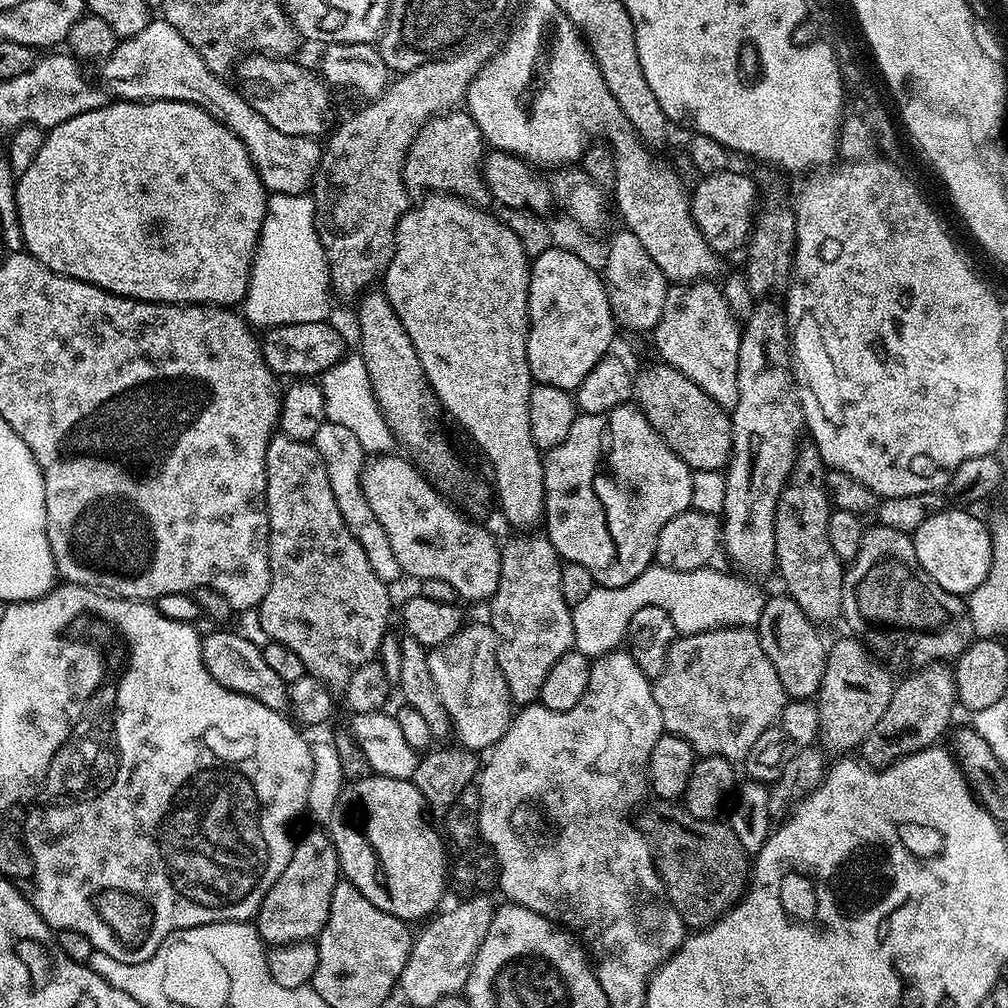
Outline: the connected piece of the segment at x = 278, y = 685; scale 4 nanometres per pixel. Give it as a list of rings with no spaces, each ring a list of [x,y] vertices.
[[[212,632],[201,639],[200,645],[206,670],[210,670],[212,677],[222,686],[231,692],[254,698],[275,712],[284,712],[289,707],[288,685],[268,665],[259,643],[256,645],[254,641],[236,632]]]

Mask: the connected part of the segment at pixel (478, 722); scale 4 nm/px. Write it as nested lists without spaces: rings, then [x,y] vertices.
[[[465,623],[446,642],[427,649],[430,678],[452,723],[451,735],[462,748],[487,750],[512,725],[514,701],[498,666],[496,635],[491,623]]]

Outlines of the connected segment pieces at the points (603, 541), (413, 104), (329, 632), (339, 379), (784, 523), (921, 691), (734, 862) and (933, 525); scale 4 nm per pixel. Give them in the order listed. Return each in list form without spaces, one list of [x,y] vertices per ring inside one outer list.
[[[631,403],[623,404],[622,406],[614,406],[614,410],[606,410],[602,414],[590,414],[585,412],[577,415],[576,421],[570,426],[570,434],[566,434],[566,438],[562,438],[562,442],[558,446],[547,449],[544,456],[544,515],[543,519],[548,520],[548,529],[546,535],[550,543],[556,547],[556,553],[559,554],[561,561],[569,564],[577,564],[578,566],[586,566],[586,570],[590,570],[590,574],[596,579],[597,585],[602,588],[617,588],[618,586],[626,586],[626,582],[634,582],[634,578],[638,578],[638,574],[645,572],[648,567],[656,559],[656,547],[658,546],[658,534],[662,534],[662,526],[666,526],[666,522],[670,522],[670,518],[674,518],[678,514],[689,511],[693,507],[692,502],[692,473],[693,469],[689,468],[688,464],[682,458],[678,458],[674,454],[674,450],[665,442],[660,435],[650,426],[650,422],[639,410],[639,407],[633,406]]]
[[[481,38],[472,41],[445,60],[426,62],[414,70],[397,75],[365,108],[344,120],[327,137],[320,153],[320,165],[312,182],[311,195],[316,201],[316,229],[328,259],[332,295],[355,301],[383,277],[396,249],[396,227],[410,207],[410,190],[404,185],[404,157],[420,128],[437,114],[455,109],[465,99],[468,84],[484,68],[498,48],[497,41]]]
[[[283,434],[273,435],[266,450],[266,494],[264,495],[264,508],[268,512],[268,561],[270,562],[270,590],[266,590],[266,598],[262,598],[258,609],[260,615],[260,628],[268,635],[267,639],[274,644],[290,646],[298,658],[302,658],[305,673],[318,678],[333,690],[343,690],[350,682],[354,670],[358,666],[369,664],[377,659],[380,643],[389,635],[388,611],[392,608],[392,600],[388,597],[389,585],[370,566],[366,558],[366,550],[350,534],[346,522],[342,518],[342,510],[338,510],[338,502],[334,502],[334,490],[330,490],[330,478],[326,478],[326,462],[322,462],[322,454],[318,454],[316,447],[306,440],[295,440]]]
[[[358,352],[347,353],[320,376],[320,385],[323,390],[324,415],[327,423],[343,426],[353,431],[369,455],[389,455],[396,448],[393,434],[385,419],[382,418],[380,408],[369,386],[369,375],[366,364]]]
[[[811,442],[801,443],[794,466],[788,475],[786,486],[778,498],[776,521],[774,522],[774,546],[776,547],[776,565],[778,576],[786,586],[787,595],[802,608],[803,612],[815,624],[830,622],[841,615],[842,589],[844,588],[844,562],[834,554],[834,546],[830,546],[830,514],[834,511],[829,498],[826,478],[828,472],[820,451]]]
[[[947,663],[928,664],[905,676],[908,677],[895,685],[886,712],[858,748],[859,755],[873,766],[893,764],[904,756],[933,747],[952,720],[952,707],[957,707],[956,677]]]
[[[653,799],[651,803],[638,820],[650,837],[666,894],[689,929],[706,928],[743,897],[750,883],[749,853],[738,842],[731,823],[696,818],[680,802]]]
[[[960,506],[945,507],[943,512],[934,514],[934,518],[926,518],[926,522],[922,522],[922,526],[918,526],[918,530],[911,533],[914,554],[918,558],[922,570],[926,570],[926,574],[930,574],[930,578],[934,582],[938,582],[938,586],[942,590],[961,598],[967,597],[969,592],[982,586],[982,582],[988,577],[992,561],[992,536],[989,525],[983,524],[978,517],[971,516],[968,512],[971,511]]]

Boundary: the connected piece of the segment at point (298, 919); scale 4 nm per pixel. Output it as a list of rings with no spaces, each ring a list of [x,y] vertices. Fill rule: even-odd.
[[[318,830],[304,835],[295,843],[290,862],[283,868],[274,886],[266,892],[254,917],[260,939],[270,946],[317,939],[329,920],[330,901],[341,874],[336,846],[331,837]]]

